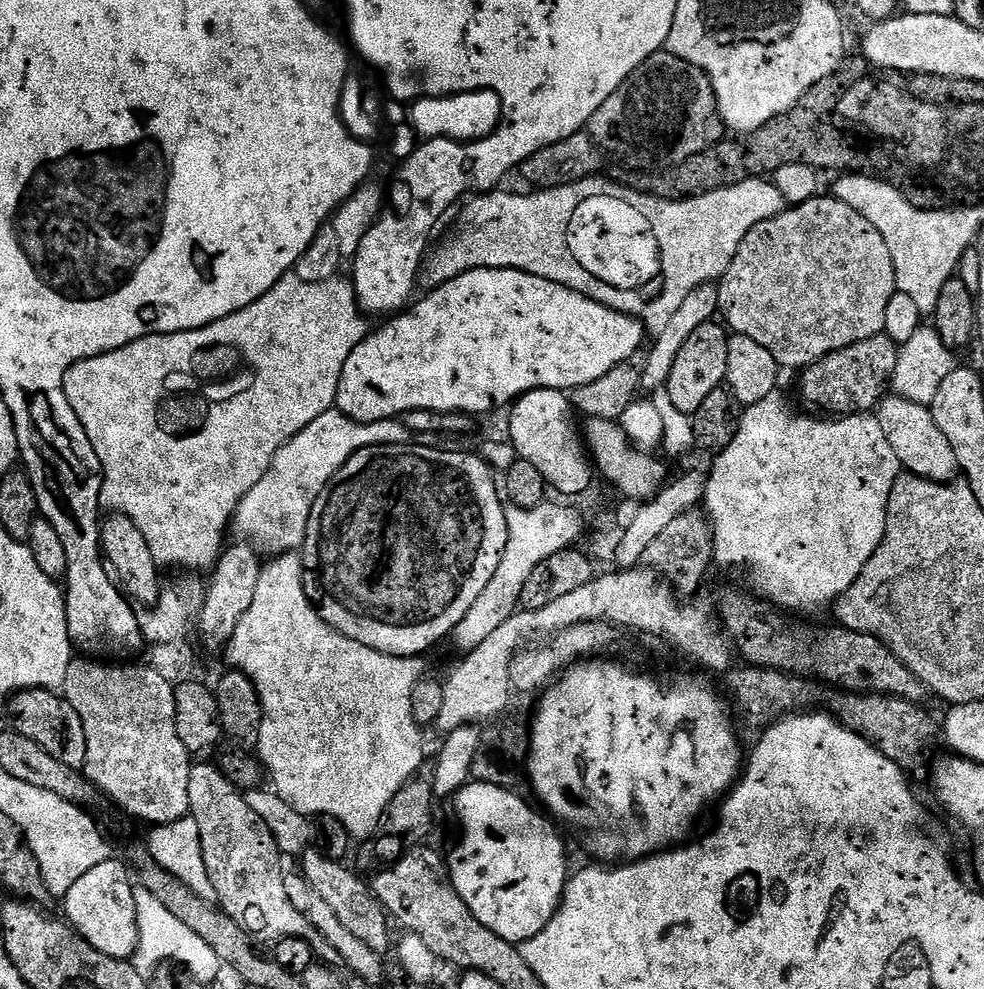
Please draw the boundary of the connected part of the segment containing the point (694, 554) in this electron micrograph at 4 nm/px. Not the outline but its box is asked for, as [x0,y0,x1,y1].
[640,508,714,595]

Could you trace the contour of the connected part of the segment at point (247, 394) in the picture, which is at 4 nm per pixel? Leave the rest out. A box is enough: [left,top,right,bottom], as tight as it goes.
[64,274,370,574]

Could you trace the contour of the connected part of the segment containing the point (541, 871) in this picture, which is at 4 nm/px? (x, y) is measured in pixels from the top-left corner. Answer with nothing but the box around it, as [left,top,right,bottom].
[446,783,570,946]

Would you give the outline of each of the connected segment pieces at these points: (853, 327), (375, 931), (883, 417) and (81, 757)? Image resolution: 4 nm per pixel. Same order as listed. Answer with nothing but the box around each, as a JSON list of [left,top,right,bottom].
[[718,194,898,370],[302,850,392,954],[878,394,958,483],[11,688,86,769]]

